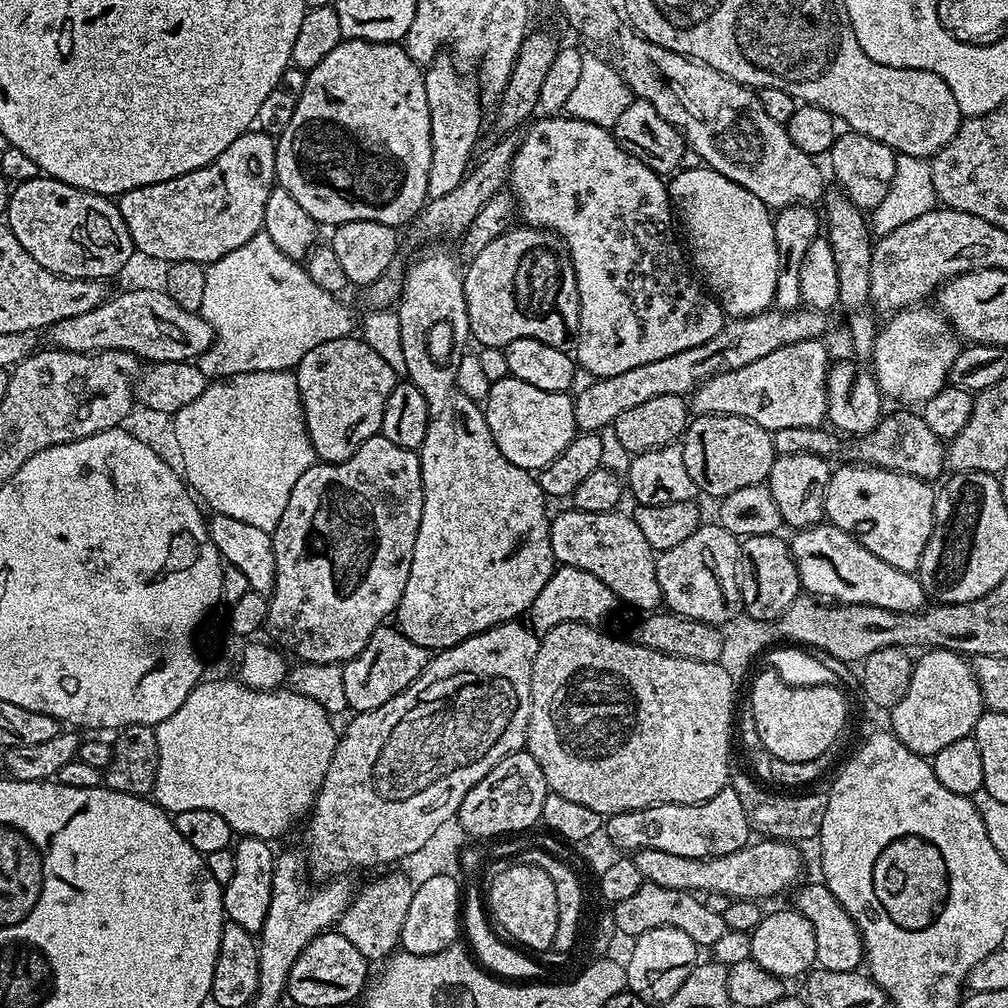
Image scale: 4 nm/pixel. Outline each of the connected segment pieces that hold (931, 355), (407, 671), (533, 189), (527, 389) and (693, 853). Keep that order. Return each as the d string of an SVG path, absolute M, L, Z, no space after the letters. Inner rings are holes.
M928 306L910 307L897 311L888 321L883 321L882 327L876 334L876 348L872 351L871 359L876 360L874 375L876 384L880 387L881 393L892 400L901 400L901 405L912 406L912 403L923 402L934 398L948 384L948 371L950 366L958 358L962 347L962 340L955 329L941 315L939 311L924 308Z
M381 626L374 630L366 646L353 660L343 665L342 687L346 690L346 702L353 713L369 712L402 694L419 678L430 659L429 649L410 642L399 627Z
M567 114L559 115L553 120L537 119L527 129L529 132L525 134L524 140L522 136L516 156L512 160L510 188L512 186L511 191L518 197L518 216L520 212L521 218L524 219L521 221L533 228L543 228L556 233L568 249L568 258L574 266L580 299L580 321L574 333L574 344L576 340L574 359L577 365L583 371L592 373L593 377L603 378L614 374L626 374L626 370L632 370L634 366L646 366L646 362L658 362L658 358L670 358L670 354L678 354L687 348L702 346L702 342L710 342L710 338L714 338L714 334L718 334L718 330L724 328L726 313L720 307L720 301L709 295L702 287L701 281L690 271L685 249L683 252L679 242L676 241L675 234L668 232L672 228L672 220L674 224L674 208L670 203L669 185L665 181L664 184L660 181L663 180L661 173L650 170L638 158L634 158L624 148L621 148L620 143L609 129L589 120L575 120L573 116Z
M513 376L491 381L488 395L482 401L486 426L490 426L490 434L502 450L502 454L514 466L533 474L539 473L578 435L574 418L574 400L568 392L551 392L538 390L538 386L530 386L530 382L522 382Z
M731 786L701 804L655 804L614 814L603 821L602 832L608 835L614 847L625 848L628 854L636 853L639 848L649 848L666 850L666 854L678 854L687 860L734 854L734 850L743 848L750 840L746 810L742 810L742 802Z

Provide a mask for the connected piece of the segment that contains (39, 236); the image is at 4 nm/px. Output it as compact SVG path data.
M43 174L35 176L33 180L16 184L11 189L6 223L14 238L22 242L26 254L30 254L30 258L34 258L38 266L46 266L46 270L66 278L83 280L104 280L109 278L108 276L116 278L134 251L130 230L122 218L119 207L109 197L75 188Z

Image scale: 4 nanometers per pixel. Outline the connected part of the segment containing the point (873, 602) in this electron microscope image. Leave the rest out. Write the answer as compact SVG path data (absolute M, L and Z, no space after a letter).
M821 522L799 529L791 537L792 557L798 568L801 589L813 598L838 604L865 604L891 612L919 612L926 604L926 593L919 579L882 562L848 532Z

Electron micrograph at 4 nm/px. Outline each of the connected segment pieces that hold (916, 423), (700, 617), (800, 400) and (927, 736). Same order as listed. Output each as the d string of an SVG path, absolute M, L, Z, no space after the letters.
M912 410L900 411L904 412L896 412L893 416L885 415L876 429L859 437L858 444L860 444L861 456L859 459L863 461L865 465L873 468L885 468L891 472L901 472L902 474L917 476L920 480L935 481L935 476L938 475L940 471L945 471L946 468L945 441L936 436L934 430L930 430L930 426L926 426L923 415L916 413L915 416Z
M712 522L701 523L700 527L694 530L694 534L690 534L690 538L678 542L678 546L670 546L670 550L657 555L658 586L667 611L677 612L686 618L696 618L698 622L706 622L706 618L722 616L716 586L714 586L710 574L704 570L704 566L700 562L700 554L698 554L700 546L702 546L702 538L708 538L708 534L717 532L719 527Z
M823 339L799 340L782 346L758 362L746 366L729 368L709 376L696 385L690 396L690 408L701 416L741 416L753 420L758 426L768 429L771 424L784 424L787 428L818 428L825 423L828 415L828 348Z
M933 648L921 651L919 656L912 665L912 677L906 694L890 710L890 730L899 738L902 746L906 746L914 754L931 758L938 750L942 750L942 746L950 746L950 742L958 742L958 738L972 736L978 718L986 709L973 665L961 653L952 652L949 648Z

